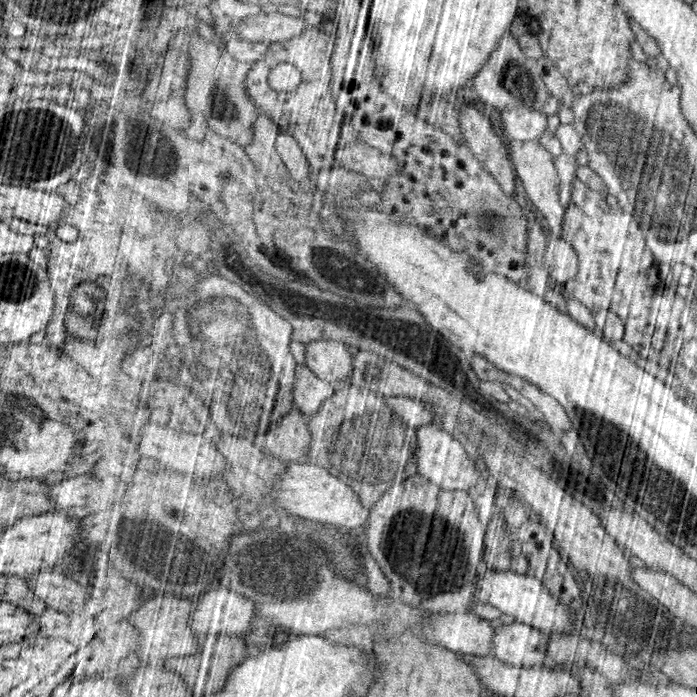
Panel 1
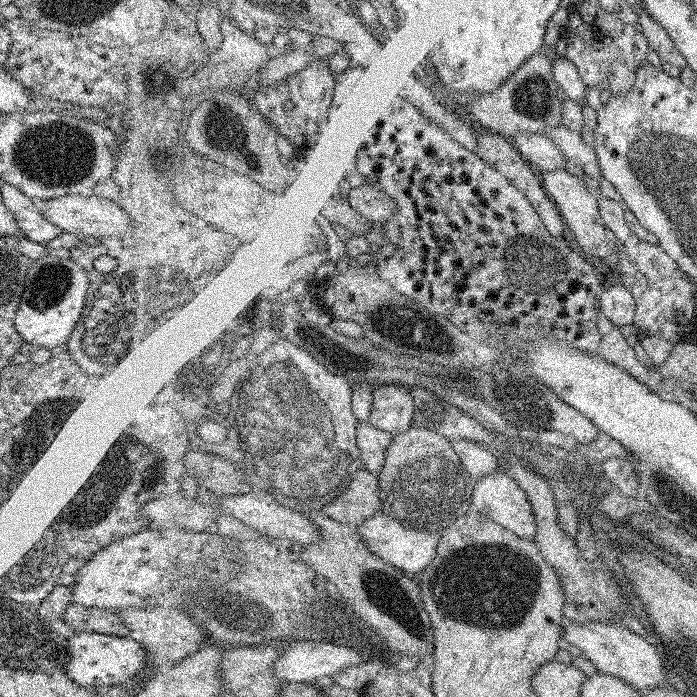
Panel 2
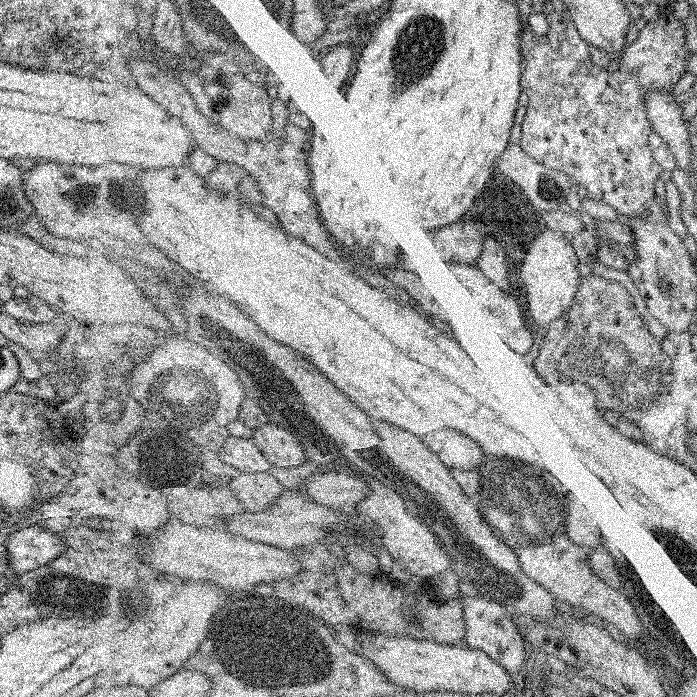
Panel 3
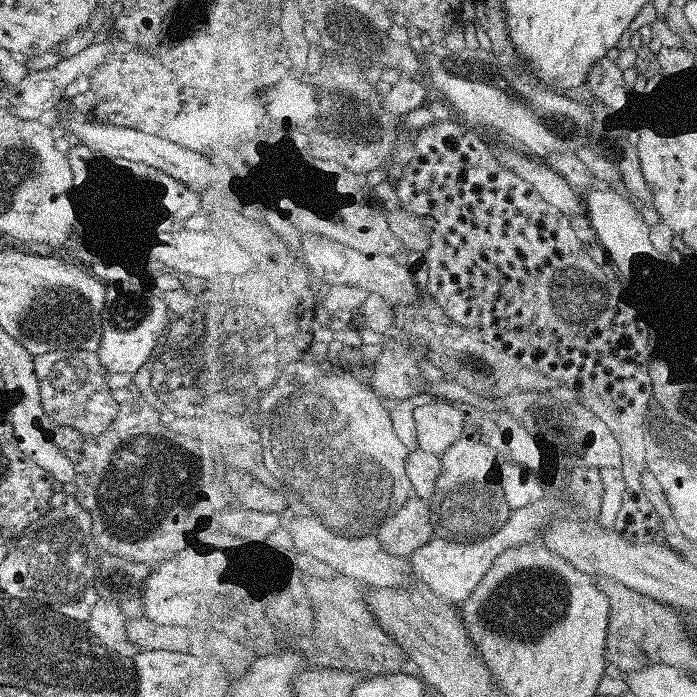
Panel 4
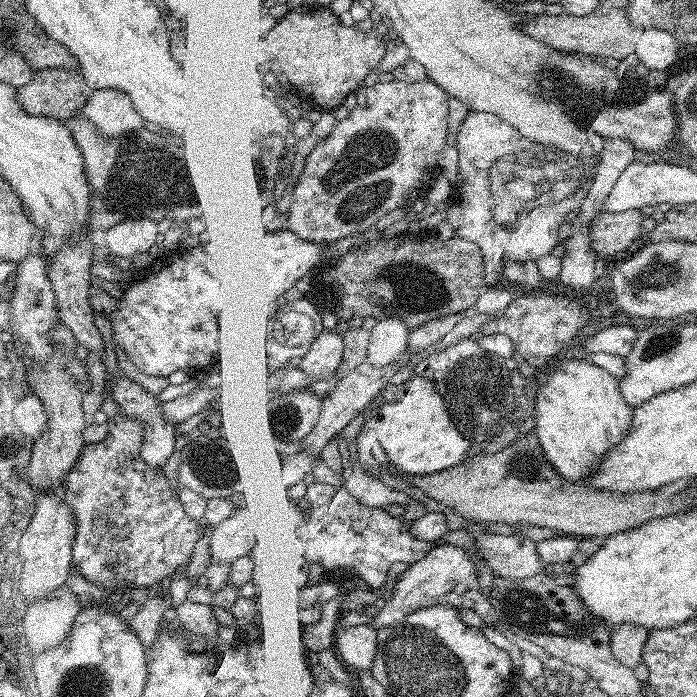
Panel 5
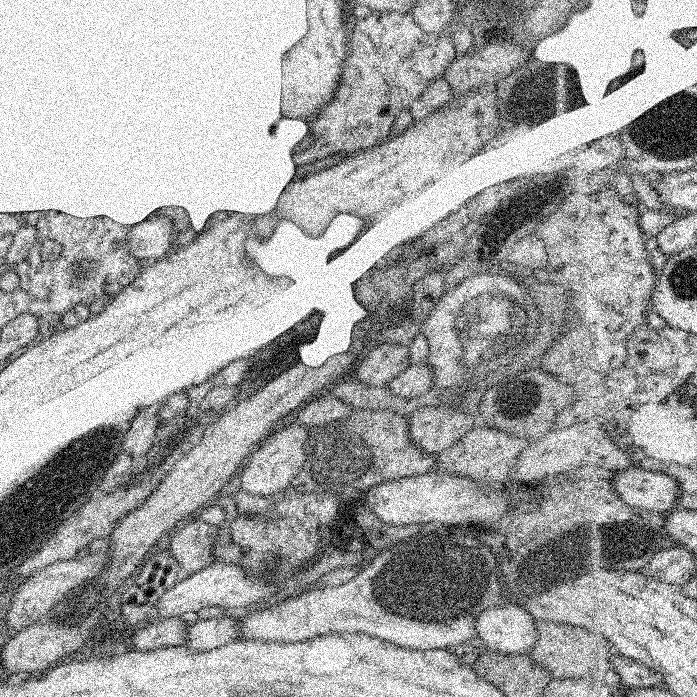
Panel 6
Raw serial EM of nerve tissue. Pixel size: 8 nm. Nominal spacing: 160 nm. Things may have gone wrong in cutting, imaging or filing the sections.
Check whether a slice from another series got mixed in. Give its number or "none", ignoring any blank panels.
5

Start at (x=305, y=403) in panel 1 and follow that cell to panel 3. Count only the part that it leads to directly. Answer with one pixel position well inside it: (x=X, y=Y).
(x=244, y=454)

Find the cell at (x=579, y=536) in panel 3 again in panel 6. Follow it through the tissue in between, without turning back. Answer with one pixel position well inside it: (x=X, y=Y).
(x=140, y=434)

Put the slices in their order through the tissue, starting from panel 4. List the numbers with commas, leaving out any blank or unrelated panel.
4, 2, 1, 6, 3

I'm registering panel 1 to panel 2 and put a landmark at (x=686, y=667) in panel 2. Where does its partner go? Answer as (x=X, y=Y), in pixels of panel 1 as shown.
(x=621, y=628)

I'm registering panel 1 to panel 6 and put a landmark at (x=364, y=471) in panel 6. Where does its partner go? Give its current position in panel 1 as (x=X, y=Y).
(x=338, y=465)

